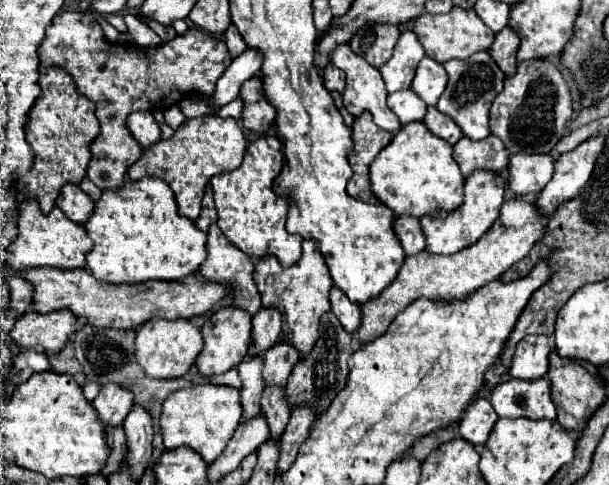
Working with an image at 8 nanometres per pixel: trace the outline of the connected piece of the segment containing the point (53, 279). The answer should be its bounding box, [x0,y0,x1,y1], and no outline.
[19,268,231,328]

